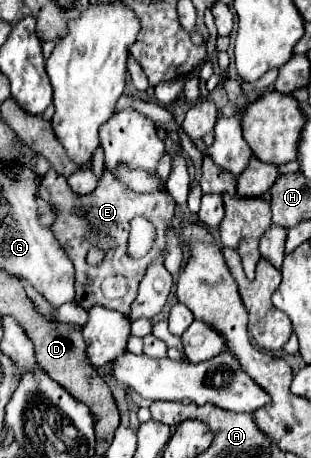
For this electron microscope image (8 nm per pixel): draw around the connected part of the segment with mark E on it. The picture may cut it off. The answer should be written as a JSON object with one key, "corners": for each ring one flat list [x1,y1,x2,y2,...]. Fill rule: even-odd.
{"corners":[[50,169,42,177,40,185,40,197,48,201,54,207,56,221,52,223,52,233,60,241,62,249,70,257,70,261,76,267,76,303,84,309,92,305,104,305,108,309,120,311,124,315,130,315,132,301,136,299,140,279,148,267,148,263,158,255,158,251,166,249,164,243,164,227,168,221,168,215,174,213,176,201,166,193,128,193,124,185,120,185,108,171,100,179,96,191,88,195,76,195,66,179],[134,217,146,217,156,227,156,239,152,249,144,257,130,257,128,255,128,235,130,235,130,221],[98,245,104,247,106,257,100,265,90,265,86,261,88,251]]}

